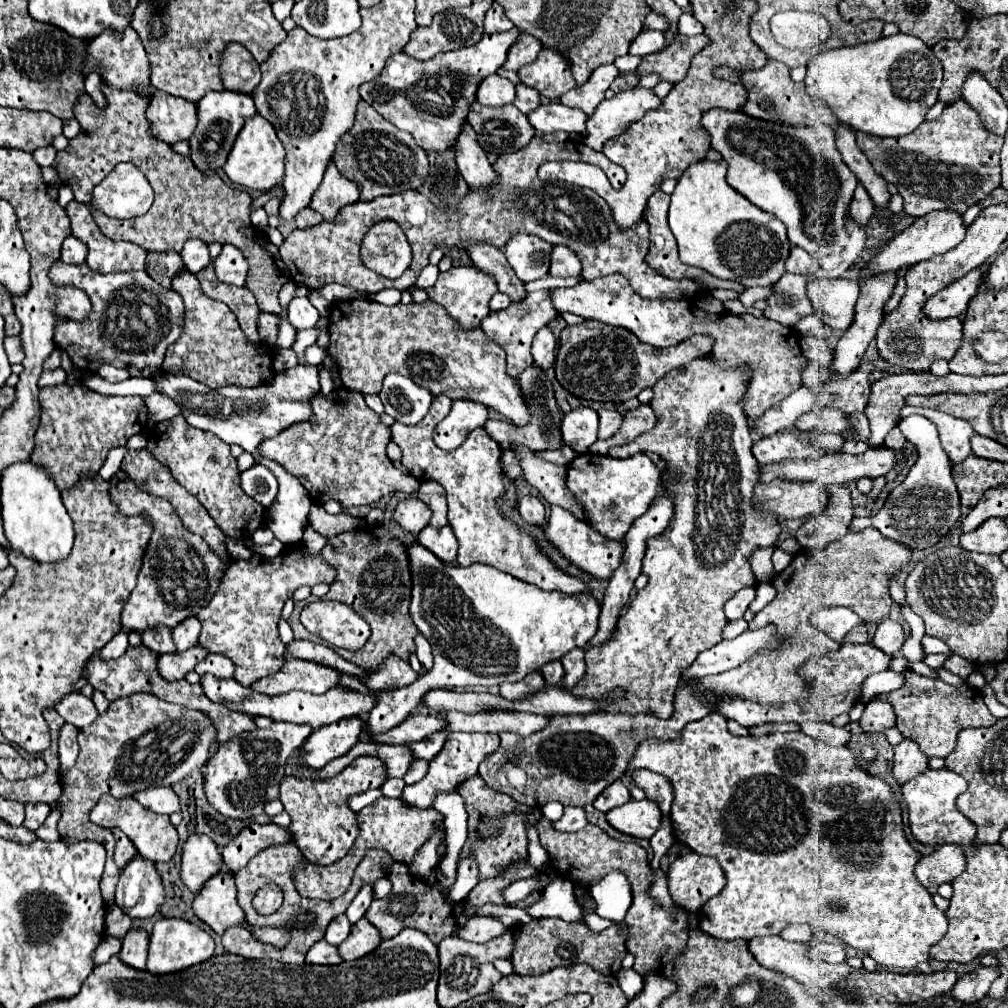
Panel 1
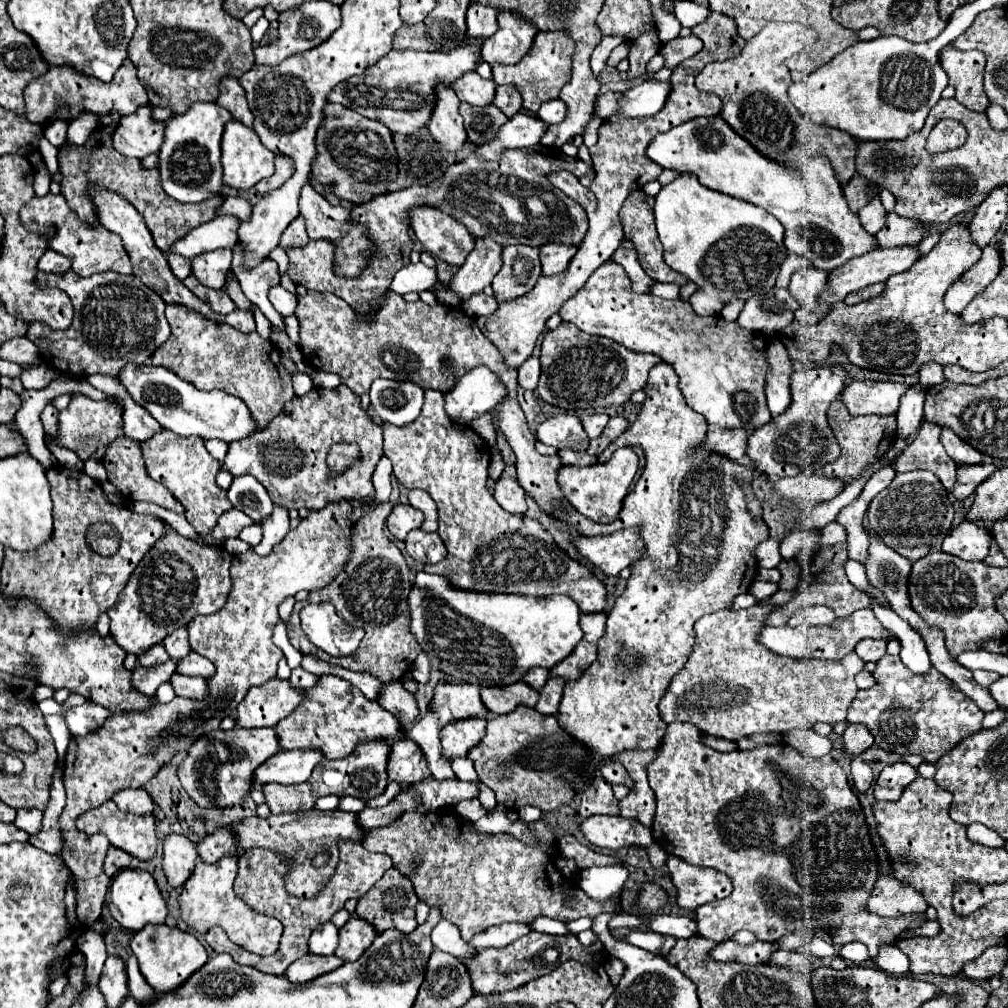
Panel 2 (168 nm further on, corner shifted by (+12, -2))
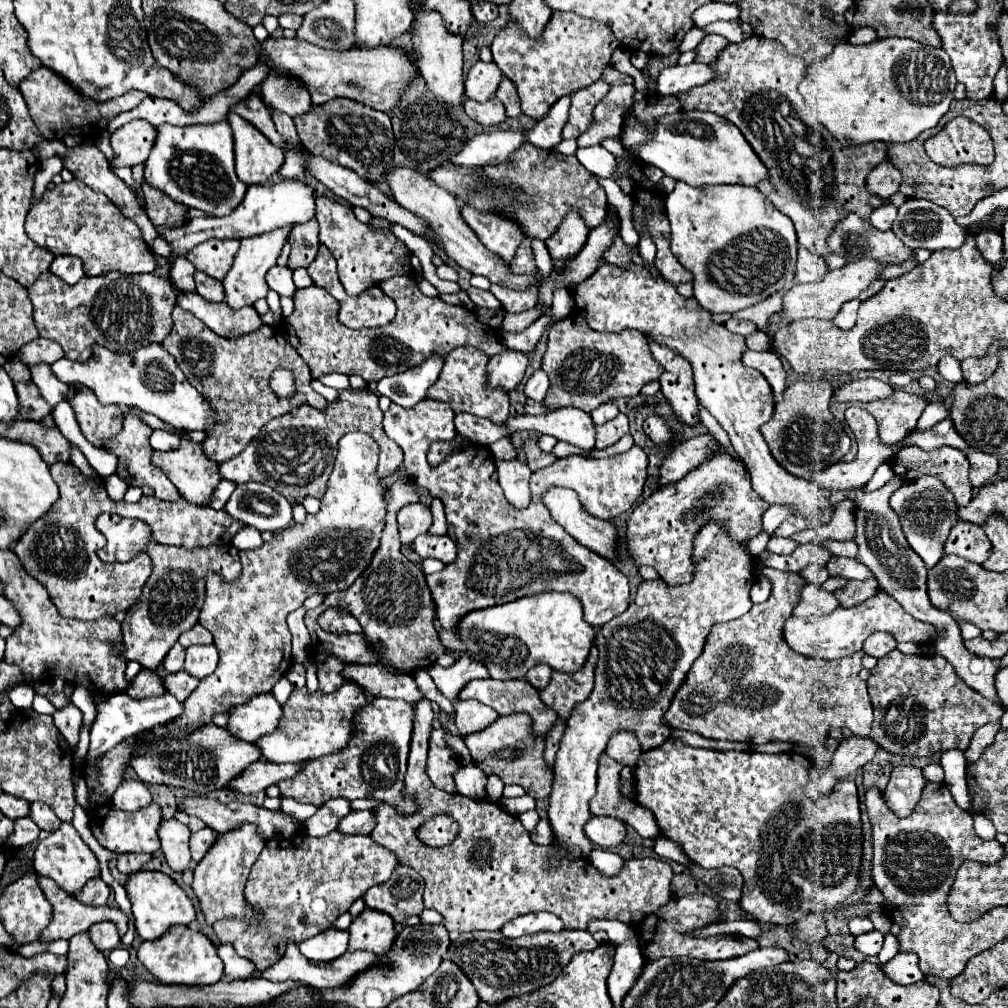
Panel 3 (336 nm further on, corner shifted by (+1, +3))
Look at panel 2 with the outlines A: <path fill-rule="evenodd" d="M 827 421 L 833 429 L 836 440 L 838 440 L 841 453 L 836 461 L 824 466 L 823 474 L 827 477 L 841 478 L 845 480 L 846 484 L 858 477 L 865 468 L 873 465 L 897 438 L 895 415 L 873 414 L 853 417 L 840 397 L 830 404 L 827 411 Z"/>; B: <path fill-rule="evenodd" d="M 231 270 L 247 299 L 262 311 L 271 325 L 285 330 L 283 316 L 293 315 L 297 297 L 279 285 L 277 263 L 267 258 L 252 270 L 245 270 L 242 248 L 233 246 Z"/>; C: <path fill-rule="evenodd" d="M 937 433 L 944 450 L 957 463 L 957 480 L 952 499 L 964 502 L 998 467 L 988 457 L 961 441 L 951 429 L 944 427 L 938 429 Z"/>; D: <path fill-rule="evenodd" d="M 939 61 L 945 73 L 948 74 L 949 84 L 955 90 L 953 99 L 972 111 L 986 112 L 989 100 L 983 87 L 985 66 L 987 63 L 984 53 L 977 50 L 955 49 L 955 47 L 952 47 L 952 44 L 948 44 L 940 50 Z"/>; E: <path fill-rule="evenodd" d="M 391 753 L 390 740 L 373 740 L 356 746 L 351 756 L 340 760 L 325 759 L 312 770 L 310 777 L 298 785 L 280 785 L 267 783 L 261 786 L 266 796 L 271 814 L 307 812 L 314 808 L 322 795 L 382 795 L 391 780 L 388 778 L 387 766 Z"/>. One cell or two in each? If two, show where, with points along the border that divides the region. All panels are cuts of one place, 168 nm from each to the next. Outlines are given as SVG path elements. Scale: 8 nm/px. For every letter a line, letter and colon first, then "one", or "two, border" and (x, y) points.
A: one
B: two, border (278, 284), (274, 284), (267, 291), (267, 299), (282, 316)
C: two, border (989, 460), (979, 463), (960, 463), (957, 465)
D: one
E: one

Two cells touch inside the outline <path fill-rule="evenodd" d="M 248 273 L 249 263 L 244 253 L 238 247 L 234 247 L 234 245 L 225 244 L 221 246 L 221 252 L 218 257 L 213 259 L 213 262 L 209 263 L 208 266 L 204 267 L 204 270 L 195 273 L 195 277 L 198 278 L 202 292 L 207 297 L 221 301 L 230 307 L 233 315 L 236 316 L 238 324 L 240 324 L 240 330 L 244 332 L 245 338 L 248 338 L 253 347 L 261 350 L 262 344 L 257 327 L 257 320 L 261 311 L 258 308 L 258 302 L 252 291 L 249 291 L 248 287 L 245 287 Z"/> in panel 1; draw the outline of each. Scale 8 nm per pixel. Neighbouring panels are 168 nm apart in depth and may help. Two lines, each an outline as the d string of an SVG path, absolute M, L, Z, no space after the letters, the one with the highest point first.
M225 244L221 246L221 252L213 259L216 278L224 284L243 288L248 278L249 263L244 253L234 247L234 245Z
M214 262L209 263L199 273L195 273L195 277L198 278L202 292L207 297L221 301L230 307L238 324L240 324L240 330L244 332L245 338L248 338L253 347L261 350L262 344L257 327L257 320L261 311L252 291L249 291L248 287L245 286L238 288L218 280Z

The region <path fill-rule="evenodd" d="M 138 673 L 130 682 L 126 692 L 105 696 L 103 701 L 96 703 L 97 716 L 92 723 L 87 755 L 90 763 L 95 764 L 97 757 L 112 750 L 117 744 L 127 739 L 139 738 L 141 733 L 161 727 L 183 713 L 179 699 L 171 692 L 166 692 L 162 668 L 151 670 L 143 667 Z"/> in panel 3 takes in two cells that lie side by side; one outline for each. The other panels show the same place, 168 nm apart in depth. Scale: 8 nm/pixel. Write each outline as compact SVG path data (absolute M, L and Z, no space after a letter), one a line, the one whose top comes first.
M143 667L138 673L126 690L126 693L131 698L139 700L144 697L157 697L165 693L162 668L151 670L150 668Z
M126 692L114 693L105 696L103 701L96 703L97 716L93 721L90 732L88 758L95 764L97 757L104 752L112 750L117 744L127 739L139 738L145 731L150 732L155 727L161 727L183 713L182 703L171 692L166 692L157 697L144 697L139 700L131 698Z

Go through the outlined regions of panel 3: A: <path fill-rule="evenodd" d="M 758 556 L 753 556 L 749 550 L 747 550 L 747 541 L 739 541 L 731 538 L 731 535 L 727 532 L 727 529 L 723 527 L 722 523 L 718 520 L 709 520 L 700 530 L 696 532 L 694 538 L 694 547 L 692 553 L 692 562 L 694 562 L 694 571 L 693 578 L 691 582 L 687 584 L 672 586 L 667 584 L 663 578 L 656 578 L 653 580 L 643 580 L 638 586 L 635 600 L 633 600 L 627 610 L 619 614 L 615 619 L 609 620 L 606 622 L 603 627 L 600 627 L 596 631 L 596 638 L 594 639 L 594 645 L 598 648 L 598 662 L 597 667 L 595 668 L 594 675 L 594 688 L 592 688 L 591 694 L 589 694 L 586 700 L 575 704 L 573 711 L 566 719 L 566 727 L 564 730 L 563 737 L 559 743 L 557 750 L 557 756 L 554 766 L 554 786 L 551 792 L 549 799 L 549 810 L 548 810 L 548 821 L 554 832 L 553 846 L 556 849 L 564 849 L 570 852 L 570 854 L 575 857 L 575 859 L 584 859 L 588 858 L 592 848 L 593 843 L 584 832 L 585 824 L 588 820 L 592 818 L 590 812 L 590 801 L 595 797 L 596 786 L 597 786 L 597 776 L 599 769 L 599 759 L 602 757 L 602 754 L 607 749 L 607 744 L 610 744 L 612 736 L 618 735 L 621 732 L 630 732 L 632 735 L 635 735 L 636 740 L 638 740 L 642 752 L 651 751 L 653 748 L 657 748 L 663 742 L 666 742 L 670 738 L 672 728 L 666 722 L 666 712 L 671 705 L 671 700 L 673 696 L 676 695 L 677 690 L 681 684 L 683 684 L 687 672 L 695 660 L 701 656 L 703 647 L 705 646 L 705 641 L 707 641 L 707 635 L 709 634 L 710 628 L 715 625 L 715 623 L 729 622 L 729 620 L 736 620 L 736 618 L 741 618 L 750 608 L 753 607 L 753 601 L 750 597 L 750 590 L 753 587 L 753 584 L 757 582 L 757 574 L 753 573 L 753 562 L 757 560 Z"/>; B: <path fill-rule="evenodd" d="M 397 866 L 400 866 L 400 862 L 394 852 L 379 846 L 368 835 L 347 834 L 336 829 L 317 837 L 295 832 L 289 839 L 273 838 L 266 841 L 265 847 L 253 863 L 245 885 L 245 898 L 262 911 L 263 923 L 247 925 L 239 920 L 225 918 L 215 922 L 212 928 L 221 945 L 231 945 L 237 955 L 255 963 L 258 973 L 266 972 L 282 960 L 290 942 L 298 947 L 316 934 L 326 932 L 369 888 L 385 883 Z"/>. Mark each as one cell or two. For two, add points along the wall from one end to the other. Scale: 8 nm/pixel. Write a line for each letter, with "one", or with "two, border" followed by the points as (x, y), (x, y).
A: one
B: one

